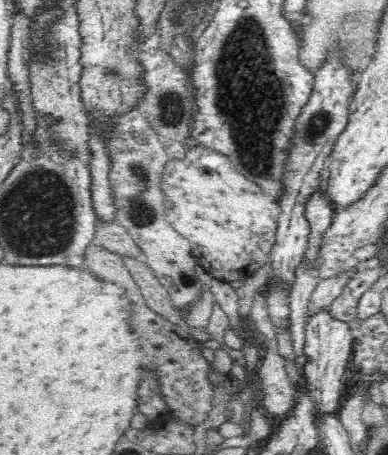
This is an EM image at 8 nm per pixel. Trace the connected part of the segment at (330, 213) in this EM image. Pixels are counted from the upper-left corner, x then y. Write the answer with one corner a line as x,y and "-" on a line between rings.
320,188
320,191
315,192
309,198
305,212
311,228
306,255
307,260
312,264
314,258
318,258
318,248
322,244
322,234
330,226
335,213
332,205
324,199
322,191
323,188

